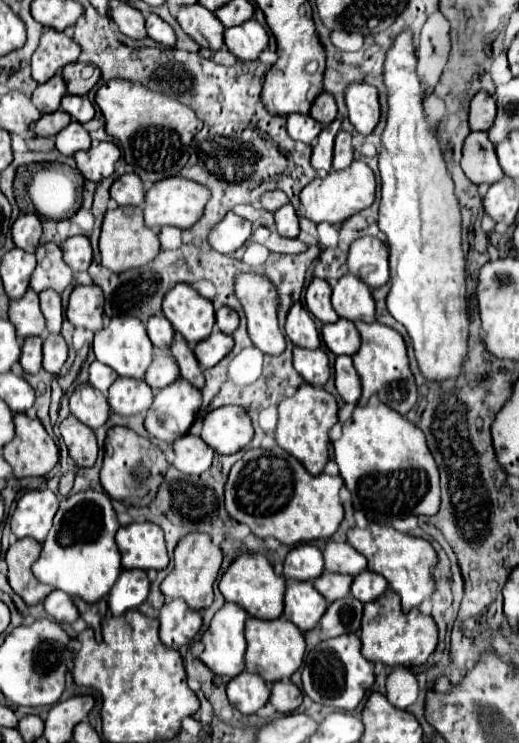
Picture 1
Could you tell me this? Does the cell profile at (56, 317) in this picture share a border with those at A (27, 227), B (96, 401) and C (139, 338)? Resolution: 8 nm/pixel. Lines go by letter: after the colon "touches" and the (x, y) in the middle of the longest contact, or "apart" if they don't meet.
A: apart
B: apart
C: apart

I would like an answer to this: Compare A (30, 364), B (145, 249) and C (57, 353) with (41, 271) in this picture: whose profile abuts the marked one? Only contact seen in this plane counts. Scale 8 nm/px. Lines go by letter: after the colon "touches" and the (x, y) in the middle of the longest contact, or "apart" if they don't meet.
A: apart
B: apart
C: apart

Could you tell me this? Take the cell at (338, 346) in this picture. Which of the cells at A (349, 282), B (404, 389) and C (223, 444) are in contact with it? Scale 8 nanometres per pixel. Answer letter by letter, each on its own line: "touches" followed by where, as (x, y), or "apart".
A: touches (347, 318)
B: touches (360, 338)
C: apart

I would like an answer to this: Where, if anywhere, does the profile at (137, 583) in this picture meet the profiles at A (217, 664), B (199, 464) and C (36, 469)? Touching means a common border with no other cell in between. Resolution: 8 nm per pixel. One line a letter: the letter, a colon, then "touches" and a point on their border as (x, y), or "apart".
A: apart
B: apart
C: apart

